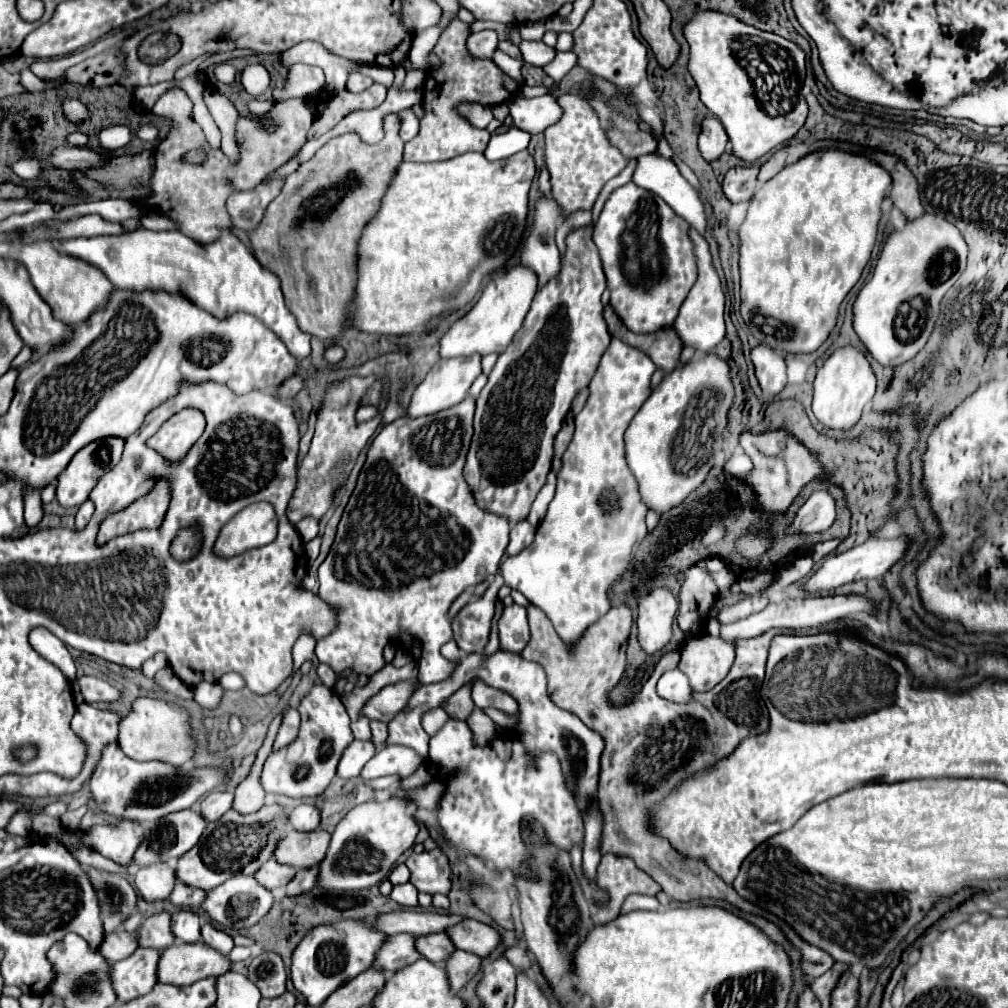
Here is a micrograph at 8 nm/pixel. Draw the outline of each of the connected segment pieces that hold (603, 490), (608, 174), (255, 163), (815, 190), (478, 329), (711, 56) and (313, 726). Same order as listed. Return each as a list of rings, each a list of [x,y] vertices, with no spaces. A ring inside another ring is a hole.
[[[612,339],[610,349],[606,349],[606,353],[602,355],[600,367],[598,367],[596,375],[594,375],[592,381],[590,381],[590,397],[588,397],[584,409],[582,409],[582,411],[576,415],[576,419],[574,419],[576,431],[574,431],[572,443],[568,445],[568,449],[566,449],[566,453],[564,453],[564,457],[562,457],[564,463],[562,463],[562,471],[558,473],[556,495],[554,495],[554,499],[552,499],[552,503],[550,503],[550,507],[548,507],[548,513],[546,513],[544,521],[542,521],[542,523],[538,525],[538,529],[536,529],[536,539],[534,539],[534,543],[532,543],[530,547],[526,547],[522,553],[518,553],[518,557],[510,557],[510,559],[506,559],[506,561],[502,563],[502,571],[500,571],[500,573],[502,573],[504,581],[506,581],[506,585],[510,585],[510,589],[520,591],[532,605],[540,607],[540,609],[550,617],[550,621],[552,621],[556,633],[560,635],[560,639],[562,639],[568,647],[576,645],[576,643],[580,641],[580,637],[586,633],[586,629],[588,629],[590,625],[594,625],[602,615],[606,615],[606,613],[610,611],[612,603],[610,603],[608,593],[610,593],[610,589],[614,587],[614,583],[622,579],[624,571],[630,567],[630,563],[632,563],[632,559],[634,559],[634,555],[636,555],[636,551],[638,551],[638,545],[640,545],[642,539],[646,537],[646,523],[644,523],[646,505],[642,505],[642,499],[640,499],[640,495],[638,495],[638,485],[636,485],[636,481],[634,481],[634,477],[632,477],[632,473],[630,473],[630,469],[628,469],[628,465],[626,465],[626,461],[624,461],[624,439],[622,439],[622,437],[624,437],[624,431],[626,431],[628,423],[632,421],[632,417],[638,413],[638,409],[640,409],[640,407],[644,405],[644,401],[650,397],[650,377],[652,377],[654,371],[656,371],[656,369],[654,369],[654,363],[650,361],[650,357],[646,357],[646,353],[642,353],[642,351],[638,351],[638,349],[626,345],[626,343],[622,343],[622,341],[618,341],[618,339]]]
[[[560,95],[560,105],[564,109],[564,119],[544,133],[546,167],[550,171],[552,197],[560,207],[562,219],[568,219],[576,211],[592,211],[600,189],[626,167],[626,159],[620,149],[610,143],[596,111],[582,95]]]
[[[292,65],[288,73],[288,81],[284,89],[274,89],[272,96],[276,102],[274,109],[268,111],[262,119],[238,119],[236,137],[242,145],[242,159],[238,165],[228,163],[222,151],[210,149],[200,125],[192,119],[192,101],[180,87],[170,87],[152,107],[154,115],[164,115],[174,121],[168,137],[156,147],[156,171],[152,177],[152,197],[144,201],[146,209],[160,211],[170,219],[180,223],[180,231],[198,241],[198,243],[214,243],[222,229],[232,229],[232,221],[226,209],[226,199],[230,193],[250,191],[254,189],[268,173],[276,171],[284,165],[308,139],[308,129],[314,121],[312,113],[304,105],[304,100],[314,91],[324,87],[324,71],[320,67],[310,65]],[[192,149],[206,151],[206,163],[202,165],[186,165],[182,163],[182,155]]]
[[[828,149],[828,151],[810,153],[810,155],[802,157],[800,161],[796,161],[794,165],[784,167],[778,175],[774,175],[770,181],[766,181],[754,193],[754,197],[750,199],[750,205],[748,205],[746,219],[744,219],[742,227],[740,227],[740,273],[742,273],[740,315],[742,315],[744,323],[748,325],[750,333],[760,343],[764,343],[764,345],[768,345],[774,351],[780,351],[784,355],[788,355],[788,353],[798,355],[798,353],[814,353],[828,339],[830,331],[836,325],[840,303],[844,301],[848,291],[856,285],[856,281],[860,279],[860,275],[862,275],[862,271],[864,271],[864,267],[866,267],[866,263],[870,259],[872,247],[876,243],[876,227],[878,227],[878,219],[880,219],[880,203],[882,203],[882,199],[886,195],[886,189],[888,189],[890,181],[892,181],[890,175],[886,175],[884,169],[874,165],[870,159],[860,157],[860,155],[850,155],[850,153],[844,153],[844,151],[836,151],[836,149]]]
[[[516,265],[498,279],[492,279],[488,287],[482,291],[478,303],[464,317],[454,321],[448,333],[440,339],[440,357],[442,359],[470,355],[484,357],[488,353],[502,353],[510,345],[514,333],[522,327],[530,301],[536,293],[536,281],[538,279],[534,277],[534,273],[522,265]]]
[[[698,13],[686,25],[686,39],[700,101],[724,125],[738,159],[752,165],[800,131],[808,105],[794,83],[804,81],[806,55],[796,43],[722,13]]]
[[[316,685],[302,699],[298,711],[302,715],[298,739],[292,741],[288,747],[272,751],[262,767],[260,783],[266,793],[296,797],[296,799],[320,795],[334,779],[336,765],[340,761],[344,747],[354,741],[350,731],[350,717],[346,713],[344,703],[340,701],[340,695],[334,689],[326,685]]]

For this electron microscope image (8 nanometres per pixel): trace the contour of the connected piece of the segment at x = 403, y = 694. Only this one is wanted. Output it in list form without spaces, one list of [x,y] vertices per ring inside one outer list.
[[[416,681],[388,685],[386,689],[382,689],[380,693],[376,693],[374,697],[368,699],[368,703],[360,711],[360,715],[366,717],[368,721],[390,723],[394,719],[394,715],[406,707],[406,701],[416,687],[418,687]]]

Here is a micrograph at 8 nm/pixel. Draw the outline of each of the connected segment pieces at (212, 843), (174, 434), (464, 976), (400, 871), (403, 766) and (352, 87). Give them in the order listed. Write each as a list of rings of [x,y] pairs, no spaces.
[[[264,805],[260,811],[248,815],[230,809],[218,821],[208,823],[198,845],[180,857],[176,865],[178,879],[192,887],[210,891],[238,873],[254,875],[260,865],[266,863],[276,851],[276,841],[270,841],[270,835],[280,831],[278,819],[282,819],[282,805]]]
[[[200,411],[184,413],[184,423],[176,423],[176,417],[178,413],[172,415],[148,441],[152,449],[172,462],[181,460],[186,455],[186,451],[194,445],[194,441],[204,433],[206,427],[206,419]]]
[[[456,951],[446,961],[450,987],[454,989],[454,993],[458,993],[478,973],[480,965],[482,965],[482,957],[478,957],[474,953],[468,953],[468,951]]]
[[[400,863],[400,865],[396,865],[396,867],[392,869],[392,873],[388,875],[388,879],[390,879],[394,885],[406,883],[406,881],[410,879],[410,871],[408,871],[408,867],[406,867],[404,863]]]
[[[384,745],[362,769],[362,779],[376,779],[382,775],[398,775],[398,777],[410,777],[420,765],[424,765],[424,759],[410,747],[404,745]]]
[[[352,73],[348,77],[346,83],[346,89],[348,91],[352,91],[352,93],[358,93],[358,91],[364,91],[364,89],[368,89],[373,84],[373,80],[370,78],[360,74],[360,73]]]

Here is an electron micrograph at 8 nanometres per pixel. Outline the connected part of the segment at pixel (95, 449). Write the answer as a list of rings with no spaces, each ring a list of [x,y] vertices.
[[[104,437],[88,443],[80,449],[64,473],[58,477],[56,499],[62,507],[78,507],[90,495],[90,489],[98,483],[102,473],[110,471],[118,457],[122,457],[124,439],[120,437]]]

